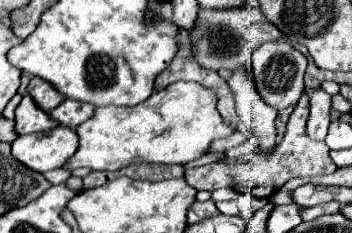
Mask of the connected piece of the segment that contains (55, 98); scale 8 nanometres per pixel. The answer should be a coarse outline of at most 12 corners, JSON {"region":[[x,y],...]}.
{"region":[[32,77],[28,91],[32,99],[50,113],[64,95],[48,81]]}

